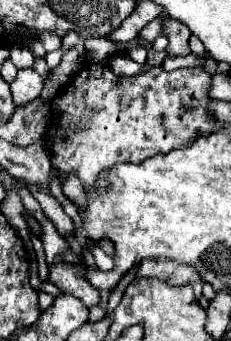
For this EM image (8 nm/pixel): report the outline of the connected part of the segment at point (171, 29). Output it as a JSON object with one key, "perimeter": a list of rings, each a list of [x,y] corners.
{"perimeter":[[[166,19],[166,27],[162,31],[162,35],[168,37],[168,47],[166,47],[166,53],[170,57],[178,57],[178,55],[188,55],[190,53],[190,47],[188,47],[188,37],[190,37],[190,29],[180,23],[176,19]]]}

